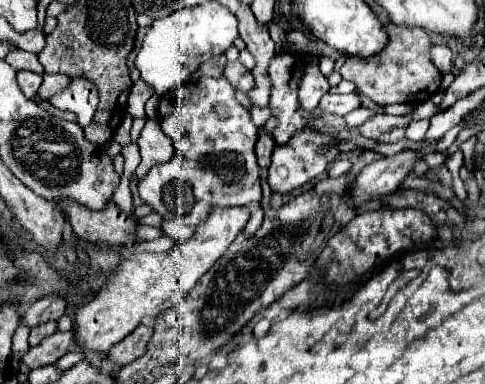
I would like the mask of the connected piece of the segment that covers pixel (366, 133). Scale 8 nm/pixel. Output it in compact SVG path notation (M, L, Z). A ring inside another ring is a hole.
M374 115L364 125L360 125L360 135L368 139L378 139L380 133L390 131L392 127L406 127L410 121L414 121L412 115L408 117L394 117L394 115Z

